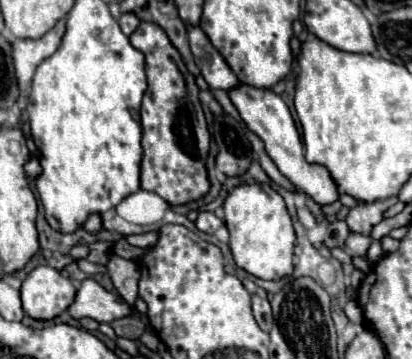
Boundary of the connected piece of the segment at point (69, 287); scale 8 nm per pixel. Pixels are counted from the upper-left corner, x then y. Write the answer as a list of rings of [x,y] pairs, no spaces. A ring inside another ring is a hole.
[[[51,266],[33,268],[21,286],[25,314],[35,320],[51,320],[65,312],[75,298],[73,282]]]

